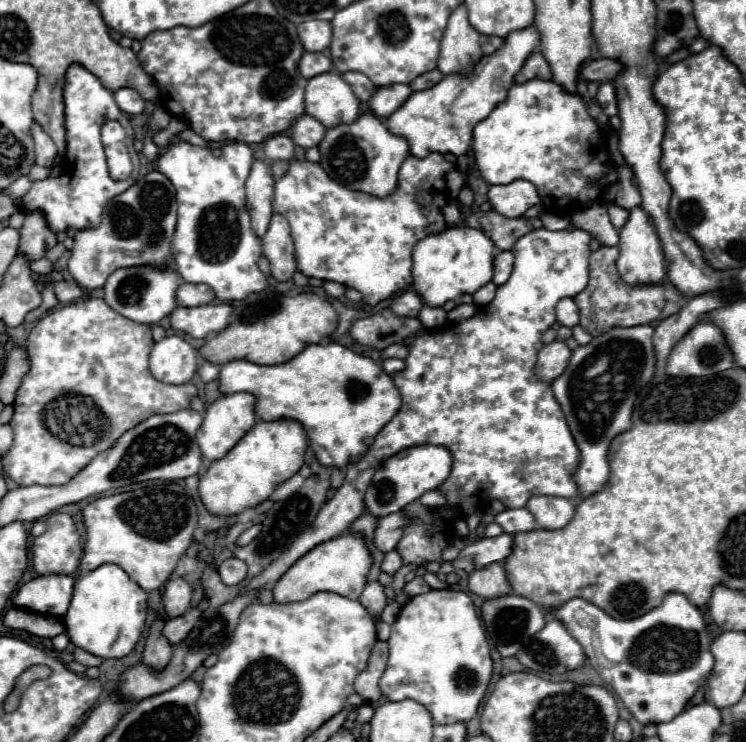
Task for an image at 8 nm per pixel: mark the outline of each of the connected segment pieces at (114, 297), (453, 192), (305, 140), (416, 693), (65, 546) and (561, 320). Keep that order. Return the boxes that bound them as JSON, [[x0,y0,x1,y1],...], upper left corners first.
[[104,266,178,324],[446,170,464,199],[292,114,326,150],[380,590,492,724],[32,512,82,576],[556,298,578,328]]

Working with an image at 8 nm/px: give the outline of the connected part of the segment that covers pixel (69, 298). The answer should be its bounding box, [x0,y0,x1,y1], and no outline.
[54,280,86,304]

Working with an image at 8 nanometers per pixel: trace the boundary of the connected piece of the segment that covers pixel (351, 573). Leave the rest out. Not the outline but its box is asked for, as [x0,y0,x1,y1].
[272,532,372,602]

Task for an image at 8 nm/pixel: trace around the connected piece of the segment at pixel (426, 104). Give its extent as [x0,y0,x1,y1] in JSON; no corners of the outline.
[386,26,540,156]

